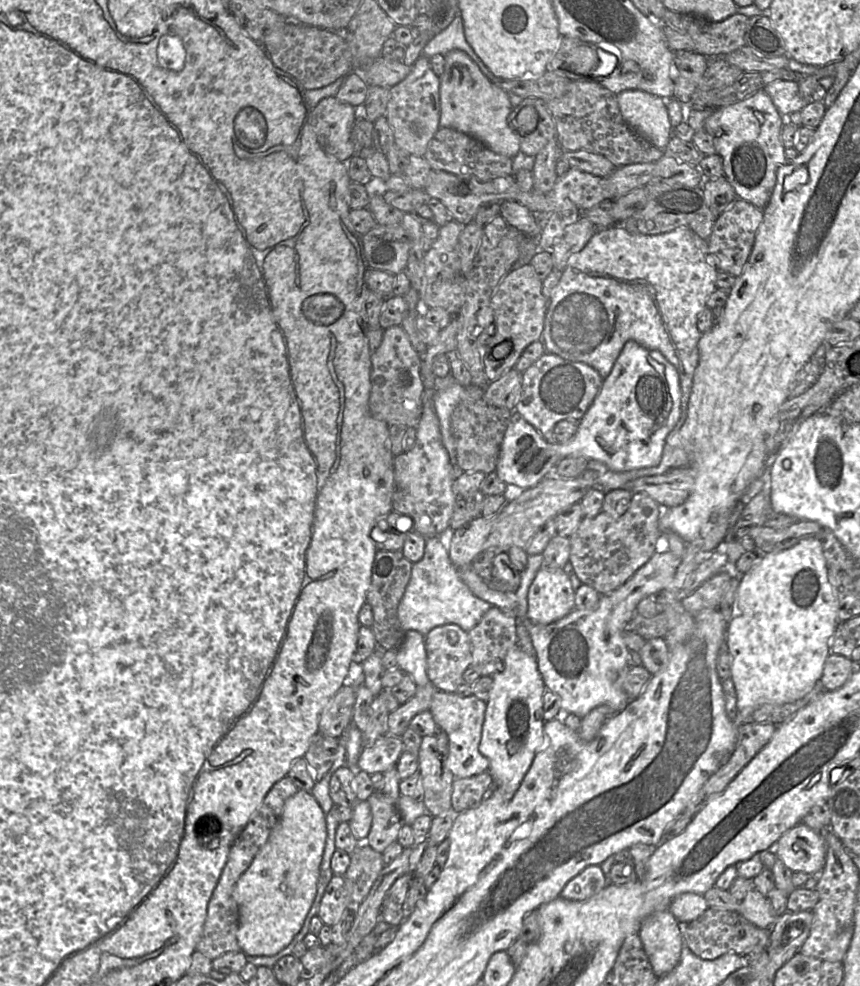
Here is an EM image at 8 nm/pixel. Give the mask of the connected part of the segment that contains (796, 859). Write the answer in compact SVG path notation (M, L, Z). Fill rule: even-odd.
M800 822L777 841L776 856L792 872L819 874L826 861L826 844L817 831Z

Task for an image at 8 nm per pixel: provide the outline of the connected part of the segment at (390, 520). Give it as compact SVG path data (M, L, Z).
M392 510L379 521L371 531L371 538L377 550L402 550L406 537L413 531L413 520Z

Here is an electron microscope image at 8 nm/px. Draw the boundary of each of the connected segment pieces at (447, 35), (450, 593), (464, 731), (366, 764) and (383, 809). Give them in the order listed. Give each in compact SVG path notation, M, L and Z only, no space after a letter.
M458 14L447 28L434 36L423 48L422 55L431 57L435 54L445 56L451 50L464 51L479 67L481 72L494 84L504 81L494 76L477 56L472 47L466 41L463 29L463 20Z
M448 528L439 537L426 538L424 556L412 566L410 581L398 606L398 620L404 632L414 630L425 636L433 628L445 624L457 624L464 631L469 632L492 607L490 603L478 598L469 590L461 580L458 569L450 561L448 543L454 531L452 528Z
M434 689L428 711L432 714L439 729L447 734L447 767L454 779L468 778L489 771L489 761L479 752L486 703L476 696L460 697L454 692Z
M381 736L372 744L363 747L358 757L356 770L370 775L384 773L396 766L403 751L399 737Z
M374 792L367 801L371 808L372 824L364 843L373 850L383 853L390 844L397 841L403 823L397 811L396 802L379 792Z

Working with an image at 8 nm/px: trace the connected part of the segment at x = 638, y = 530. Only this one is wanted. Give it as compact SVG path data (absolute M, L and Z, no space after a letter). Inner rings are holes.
M635 492L627 511L613 518L601 511L595 517L583 517L569 537L568 562L581 583L594 588L599 594L608 594L624 584L655 552L664 552L659 529L661 508L645 492Z

